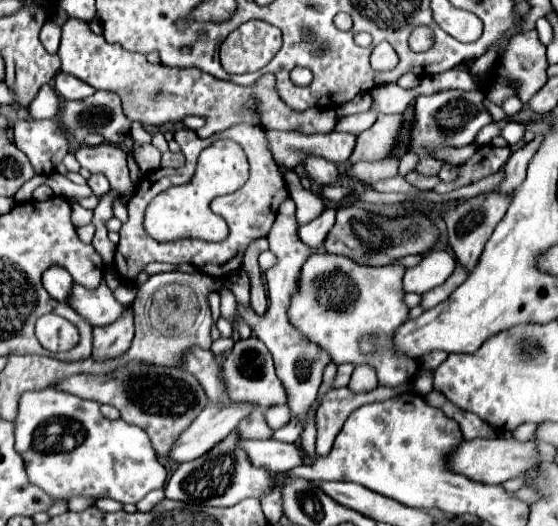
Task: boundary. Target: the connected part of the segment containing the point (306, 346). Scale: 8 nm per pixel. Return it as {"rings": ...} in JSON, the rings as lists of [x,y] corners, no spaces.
{"rings":[[[286,199],[276,215],[276,221],[268,233],[268,243],[270,243],[270,251],[276,253],[278,263],[276,267],[266,271],[266,281],[268,281],[268,311],[265,316],[258,316],[252,308],[238,305],[238,313],[244,321],[250,323],[254,335],[268,347],[268,351],[274,357],[274,365],[276,365],[276,375],[280,377],[280,381],[286,387],[288,393],[288,407],[292,409],[294,417],[302,417],[304,419],[304,433],[300,437],[302,441],[302,451],[306,453],[306,457],[314,459],[316,451],[314,451],[314,443],[316,443],[316,425],[314,425],[314,415],[308,415],[310,405],[316,401],[318,395],[318,387],[322,383],[322,373],[326,369],[326,365],[332,361],[330,355],[322,349],[318,349],[312,341],[306,341],[302,337],[302,333],[298,333],[298,329],[294,329],[294,325],[290,325],[288,319],[288,307],[290,307],[290,297],[294,297],[294,293],[298,291],[298,273],[306,261],[306,257],[312,257],[314,253],[326,253],[326,249],[322,247],[308,247],[300,241],[298,237],[298,221],[296,221],[296,205],[294,201]]]}

